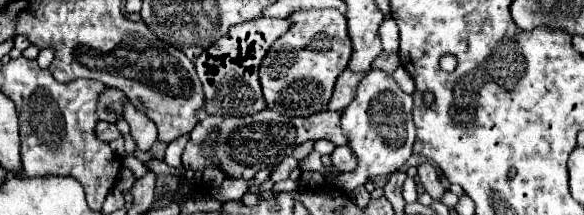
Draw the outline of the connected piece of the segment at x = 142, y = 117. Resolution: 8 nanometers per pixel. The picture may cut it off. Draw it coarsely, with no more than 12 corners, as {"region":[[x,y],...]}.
{"region":[[131,102],[123,116],[137,148],[149,150],[157,140],[155,122]]}

